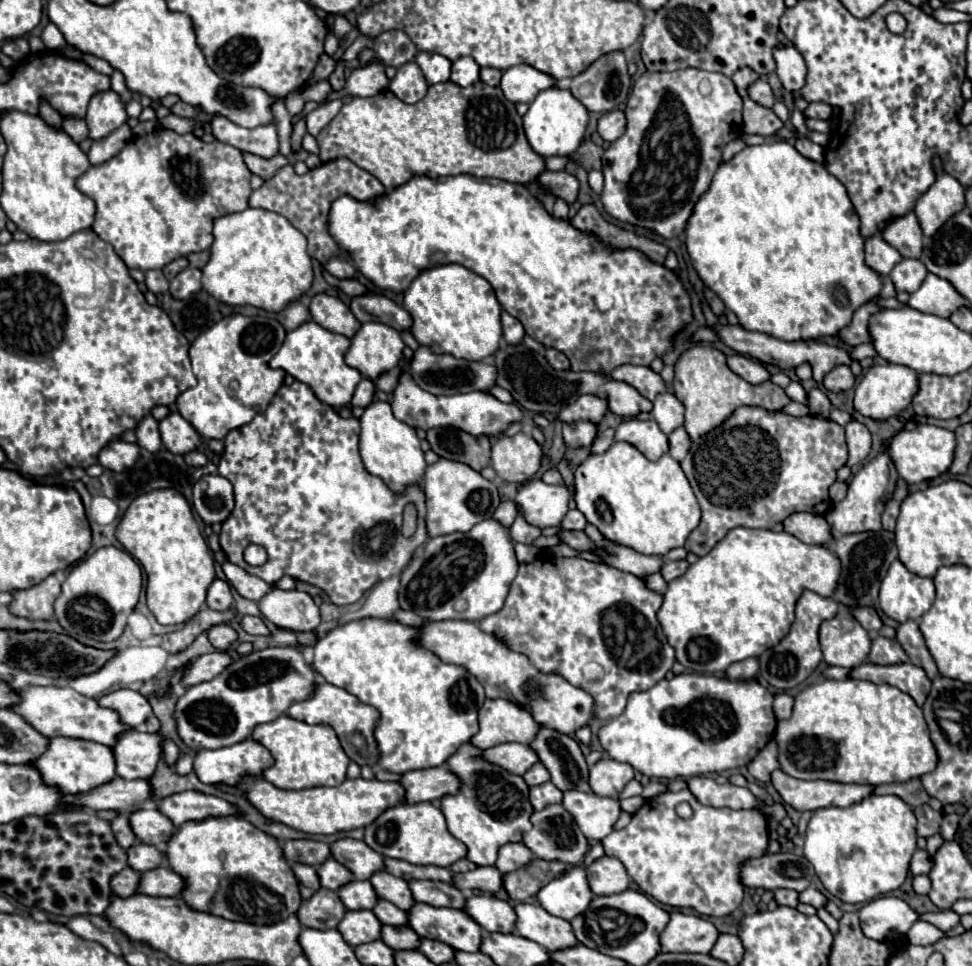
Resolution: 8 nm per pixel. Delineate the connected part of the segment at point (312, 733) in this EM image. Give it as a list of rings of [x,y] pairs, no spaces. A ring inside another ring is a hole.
[[[284,714],[274,722],[256,726],[252,738],[264,744],[274,758],[274,766],[264,770],[262,778],[282,790],[302,790],[304,786],[338,786],[346,780],[346,768],[350,758],[342,750],[336,732],[330,726],[310,726]]]

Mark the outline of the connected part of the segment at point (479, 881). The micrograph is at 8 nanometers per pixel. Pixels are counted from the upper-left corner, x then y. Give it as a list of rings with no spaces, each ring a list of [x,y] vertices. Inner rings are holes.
[[[486,866],[486,868],[476,868],[472,872],[466,872],[466,874],[452,874],[450,884],[464,892],[480,890],[480,892],[494,894],[502,888],[502,874],[494,866]]]

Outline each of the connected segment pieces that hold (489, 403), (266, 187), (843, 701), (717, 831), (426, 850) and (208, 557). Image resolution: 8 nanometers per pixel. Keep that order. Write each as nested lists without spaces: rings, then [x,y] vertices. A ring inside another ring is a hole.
[[[404,372],[400,376],[400,382],[392,394],[392,412],[402,422],[408,422],[412,428],[430,430],[436,426],[456,426],[472,436],[500,436],[510,422],[518,422],[522,418],[522,412],[516,404],[504,404],[496,400],[490,392],[466,392],[466,394],[450,394],[450,396],[434,396],[422,390],[410,372]]]
[[[338,158],[326,164],[320,164],[306,174],[298,176],[294,168],[288,164],[280,170],[276,170],[274,176],[264,180],[264,184],[252,192],[252,208],[264,208],[272,210],[276,214],[282,214],[284,218],[290,220],[294,228],[298,228],[306,240],[308,240],[308,254],[316,258],[320,264],[326,264],[330,256],[340,254],[340,248],[336,242],[332,242],[332,236],[328,234],[326,220],[328,220],[328,206],[332,204],[332,198],[340,198],[340,194],[352,194],[354,198],[378,198],[384,194],[384,186],[380,184],[378,178],[350,162],[348,158]]]
[[[822,680],[818,684],[812,684],[810,688],[802,690],[800,694],[794,696],[794,708],[792,708],[792,716],[788,720],[778,720],[776,730],[774,730],[774,740],[778,744],[778,764],[780,770],[786,772],[792,778],[802,778],[802,780],[832,780],[832,782],[844,782],[844,784],[886,784],[886,782],[906,782],[912,778],[920,778],[922,774],[928,774],[936,768],[938,756],[934,750],[934,744],[930,740],[928,734],[928,726],[924,722],[924,714],[922,708],[902,690],[898,690],[896,686],[890,684],[872,684],[866,680]]]
[[[668,790],[646,800],[644,806],[632,816],[630,824],[608,834],[602,840],[602,846],[608,856],[614,856],[624,864],[628,876],[642,888],[642,892],[656,898],[658,902],[676,908],[694,908],[704,916],[726,916],[742,902],[744,894],[744,886],[736,882],[736,862],[740,862],[740,858],[760,858],[760,854],[764,854],[768,848],[768,840],[768,822],[758,808],[712,808],[700,804],[690,790]],[[680,802],[690,802],[690,806],[694,808],[694,816],[690,820],[682,820],[674,812],[676,804]]]
[[[420,802],[420,804],[396,804],[384,810],[372,824],[366,826],[364,842],[376,850],[382,856],[406,860],[412,864],[434,864],[448,868],[456,860],[462,860],[468,852],[466,844],[456,840],[448,828],[446,820],[440,808],[436,808],[432,802]]]
[[[152,490],[140,498],[134,498],[116,526],[116,538],[146,570],[146,602],[160,624],[182,624],[200,610],[206,600],[206,590],[216,578],[214,558],[202,538],[190,504],[178,490]]]

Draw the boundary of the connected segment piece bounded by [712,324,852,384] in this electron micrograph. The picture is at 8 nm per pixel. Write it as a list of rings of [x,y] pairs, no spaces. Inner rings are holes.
[[[714,324],[712,330],[716,332],[716,336],[726,344],[730,346],[732,350],[740,352],[740,354],[748,354],[752,358],[758,358],[760,362],[764,364],[774,364],[782,370],[786,368],[796,368],[800,366],[802,362],[810,362],[812,370],[814,370],[814,380],[818,384],[822,384],[824,376],[828,374],[828,370],[832,370],[832,366],[836,364],[850,364],[852,358],[848,356],[846,350],[842,348],[836,348],[836,346],[826,346],[826,344],[818,344],[814,340],[806,340],[806,342],[782,342],[782,340],[776,340],[772,336],[766,336],[766,334],[760,334],[760,332],[750,332],[750,330],[744,330],[742,326],[722,326],[722,324]]]

